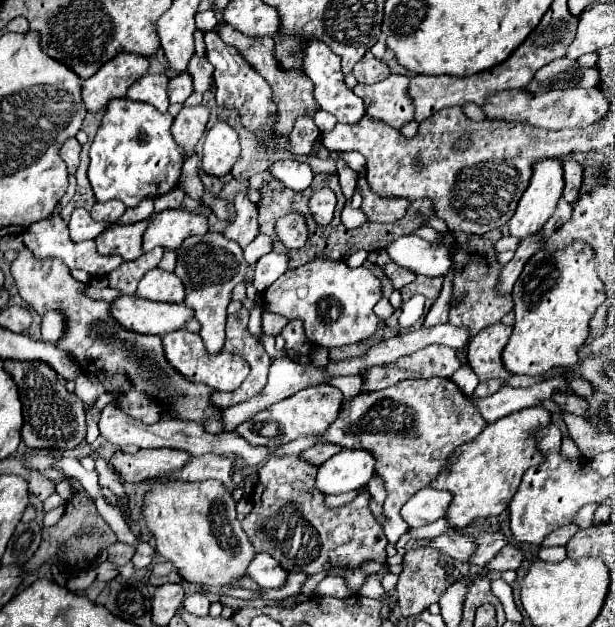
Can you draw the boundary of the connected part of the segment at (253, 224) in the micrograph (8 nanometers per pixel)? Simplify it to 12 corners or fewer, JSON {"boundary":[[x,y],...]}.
{"boundary":[[235,195],[237,217],[227,237],[247,247],[259,235],[257,205]]}

